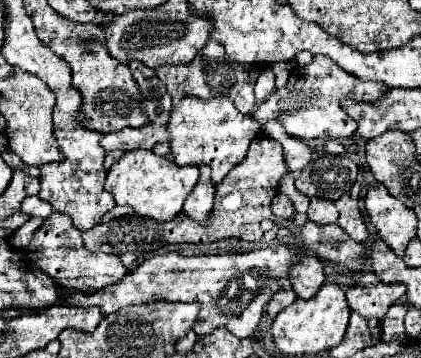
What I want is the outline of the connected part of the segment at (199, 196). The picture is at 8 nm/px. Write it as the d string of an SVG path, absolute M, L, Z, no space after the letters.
M207 165L199 167L201 177L197 181L197 185L193 187L193 191L187 197L187 203L183 205L183 213L197 221L197 223L207 223L213 211L213 197L215 197L215 187L211 183L211 171Z

